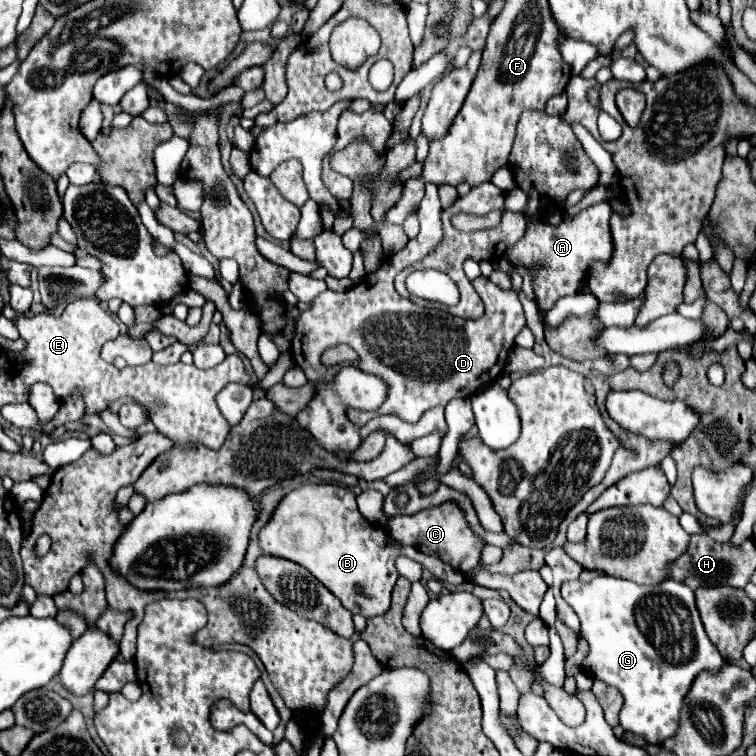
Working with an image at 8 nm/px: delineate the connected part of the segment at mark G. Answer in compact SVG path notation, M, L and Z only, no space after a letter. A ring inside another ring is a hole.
M600 575L594 581L582 585L580 581L570 581L562 585L562 593L568 595L570 607L580 617L580 637L588 641L588 655L582 661L582 671L590 675L592 679L604 681L608 685L616 687L624 695L624 707L620 711L620 725L624 731L630 731L634 735L640 735L646 739L646 743L662 745L664 739L670 739L676 735L680 709L684 705L684 699L692 687L692 679L700 675L700 671L716 673L724 665L724 657L716 649L716 645L708 639L704 625L700 621L700 615L696 611L694 591L674 579L668 579L660 585L636 585L626 579L616 579L608 575ZM662 647L674 647L676 653L662 653ZM686 651L692 653L692 659L684 663Z

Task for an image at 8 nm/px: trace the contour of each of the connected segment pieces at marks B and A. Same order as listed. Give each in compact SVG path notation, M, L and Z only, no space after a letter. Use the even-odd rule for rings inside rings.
M302 485L290 491L276 507L270 523L260 531L264 553L272 553L306 567L324 587L328 587L350 613L368 617L384 615L390 607L390 591L398 579L396 557L404 555L426 567L436 579L460 585L466 577L444 561L424 555L414 547L396 543L384 527L374 529L356 507L354 491L334 485Z
M610 203L592 205L570 219L562 219L560 225L548 225L544 221L528 221L526 235L506 251L512 265L522 265L534 275L536 303L542 311L548 311L560 297L576 295L588 277L592 261L608 261L612 257L612 235L610 235Z

